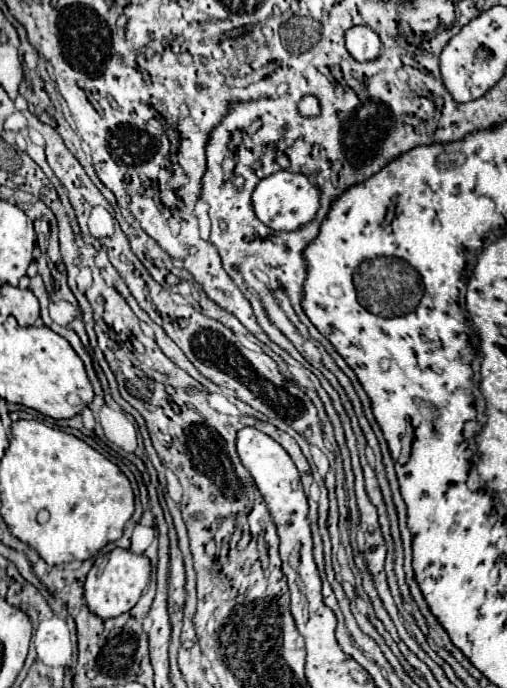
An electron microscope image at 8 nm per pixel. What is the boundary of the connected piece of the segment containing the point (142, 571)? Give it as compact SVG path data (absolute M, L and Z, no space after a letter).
M119 547L109 551L91 567L91 571L85 579L83 589L85 589L87 607L91 609L91 613L95 613L97 617L103 617L103 619L119 617L119 615L131 611L135 607L135 603L139 601L143 589L147 587L149 575L151 575L151 565L145 555L135 555L135 553L119 549Z

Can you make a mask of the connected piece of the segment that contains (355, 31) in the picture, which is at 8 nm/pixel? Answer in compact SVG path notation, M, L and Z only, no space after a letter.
M353 25L351 29L347 29L345 43L347 43L347 51L357 61L375 59L379 55L379 51L381 51L379 35L367 25Z

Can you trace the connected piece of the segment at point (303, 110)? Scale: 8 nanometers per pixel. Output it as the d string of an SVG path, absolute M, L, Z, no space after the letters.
M305 96L299 102L298 111L303 117L315 117L321 111L319 101L316 97Z

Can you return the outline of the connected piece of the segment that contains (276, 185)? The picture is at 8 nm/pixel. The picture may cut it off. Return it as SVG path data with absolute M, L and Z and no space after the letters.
M275 173L257 183L251 195L253 211L261 223L277 231L293 231L311 221L319 209L319 189L305 175Z

